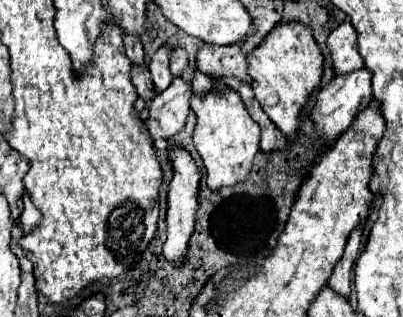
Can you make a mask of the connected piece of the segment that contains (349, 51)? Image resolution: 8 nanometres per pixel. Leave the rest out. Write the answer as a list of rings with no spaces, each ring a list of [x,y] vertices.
[[[349,20],[339,24],[329,34],[327,46],[331,50],[335,76],[343,76],[343,74],[349,74],[349,72],[363,68],[363,58],[357,52],[357,32]]]

